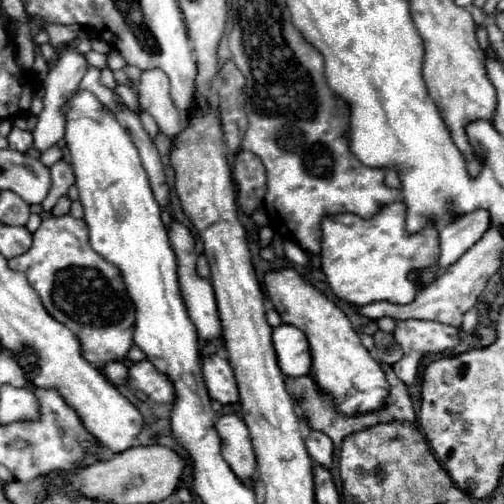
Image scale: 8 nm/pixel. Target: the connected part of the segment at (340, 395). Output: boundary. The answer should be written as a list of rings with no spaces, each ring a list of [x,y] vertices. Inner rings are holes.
[[[293,267],[269,271],[265,275],[265,293],[281,315],[283,323],[291,323],[305,333],[311,349],[311,369],[315,381],[325,393],[333,395],[341,413],[367,413],[385,405],[389,385],[381,365],[361,345],[359,335],[351,327],[351,321],[331,299],[327,299],[315,285],[303,279]]]

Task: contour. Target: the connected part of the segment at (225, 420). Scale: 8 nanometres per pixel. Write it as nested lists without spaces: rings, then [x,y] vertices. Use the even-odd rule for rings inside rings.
[[[229,413],[217,419],[217,433],[223,441],[223,457],[229,467],[235,471],[239,479],[245,483],[251,481],[251,473],[255,473],[255,453],[251,445],[251,437],[247,425],[241,417]]]

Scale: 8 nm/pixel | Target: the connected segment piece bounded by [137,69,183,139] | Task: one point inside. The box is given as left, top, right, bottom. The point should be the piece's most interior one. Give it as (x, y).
(154, 97)

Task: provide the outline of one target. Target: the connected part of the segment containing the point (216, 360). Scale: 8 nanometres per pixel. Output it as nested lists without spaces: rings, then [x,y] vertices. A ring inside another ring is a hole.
[[[217,353],[203,357],[203,379],[209,391],[209,397],[219,403],[237,403],[237,383],[229,361]]]

